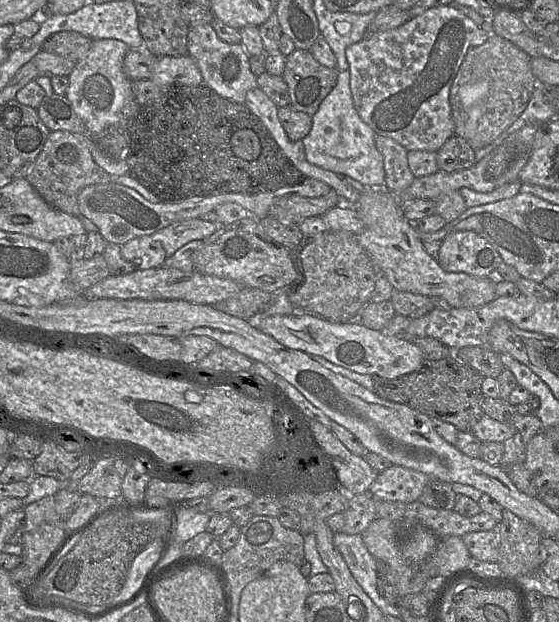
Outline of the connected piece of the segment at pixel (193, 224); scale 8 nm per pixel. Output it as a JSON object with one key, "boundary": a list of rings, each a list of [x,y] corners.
{"boundary":[[[199,218],[177,221],[151,235],[159,241],[167,257],[171,257],[181,247],[195,240],[205,240],[216,232],[219,224]]]}

